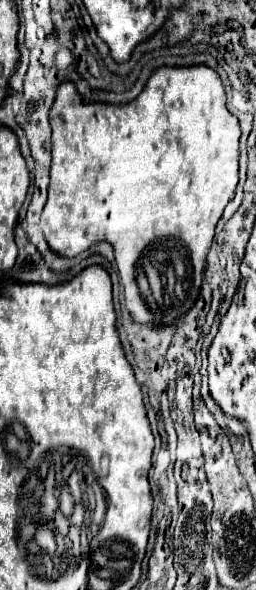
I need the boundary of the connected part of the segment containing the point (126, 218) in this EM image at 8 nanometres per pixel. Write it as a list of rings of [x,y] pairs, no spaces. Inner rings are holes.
[[[206,65],[162,67],[152,73],[142,95],[128,105],[82,103],[76,87],[62,83],[50,109],[50,125],[50,185],[40,219],[50,249],[60,257],[78,257],[96,243],[110,243],[132,321],[154,327],[174,325],[198,299],[216,223],[238,185],[240,123],[226,107],[218,73]]]

